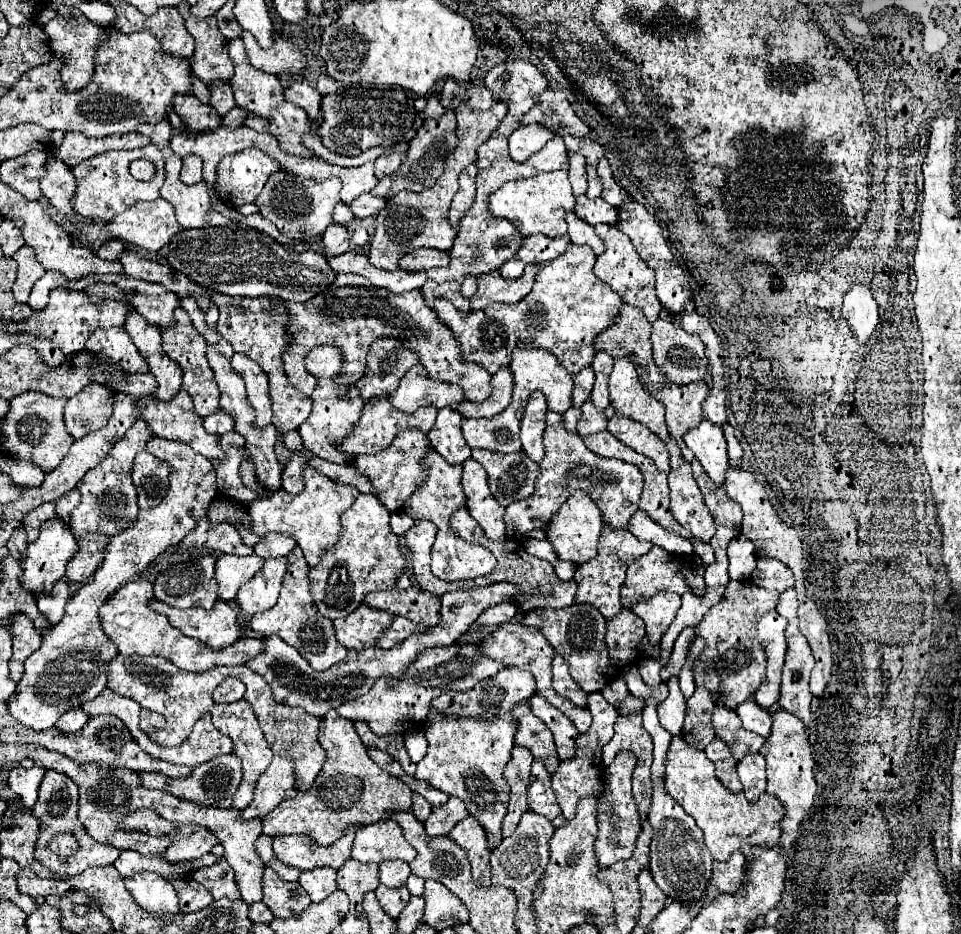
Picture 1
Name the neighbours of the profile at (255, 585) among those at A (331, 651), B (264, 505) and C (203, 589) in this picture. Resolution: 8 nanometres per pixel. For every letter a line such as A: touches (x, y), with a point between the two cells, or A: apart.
A: touches (279, 591)
B: apart
C: apart

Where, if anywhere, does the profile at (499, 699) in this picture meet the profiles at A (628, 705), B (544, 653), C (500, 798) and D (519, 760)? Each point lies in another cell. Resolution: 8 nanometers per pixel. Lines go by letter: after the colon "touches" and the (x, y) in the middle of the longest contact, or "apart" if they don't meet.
A: apart
B: touches (528, 671)
C: touches (468, 716)
D: apart

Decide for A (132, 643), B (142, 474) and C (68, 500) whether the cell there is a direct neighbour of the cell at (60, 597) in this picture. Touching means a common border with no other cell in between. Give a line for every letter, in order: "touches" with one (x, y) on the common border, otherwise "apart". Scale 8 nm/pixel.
A: apart
B: apart
C: apart

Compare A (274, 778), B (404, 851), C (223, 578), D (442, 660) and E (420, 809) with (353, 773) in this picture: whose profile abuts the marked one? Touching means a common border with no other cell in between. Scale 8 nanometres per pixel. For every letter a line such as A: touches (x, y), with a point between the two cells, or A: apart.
A: touches (278, 804)
B: touches (373, 822)
C: apart
D: touches (344, 717)
E: touches (411, 800)

